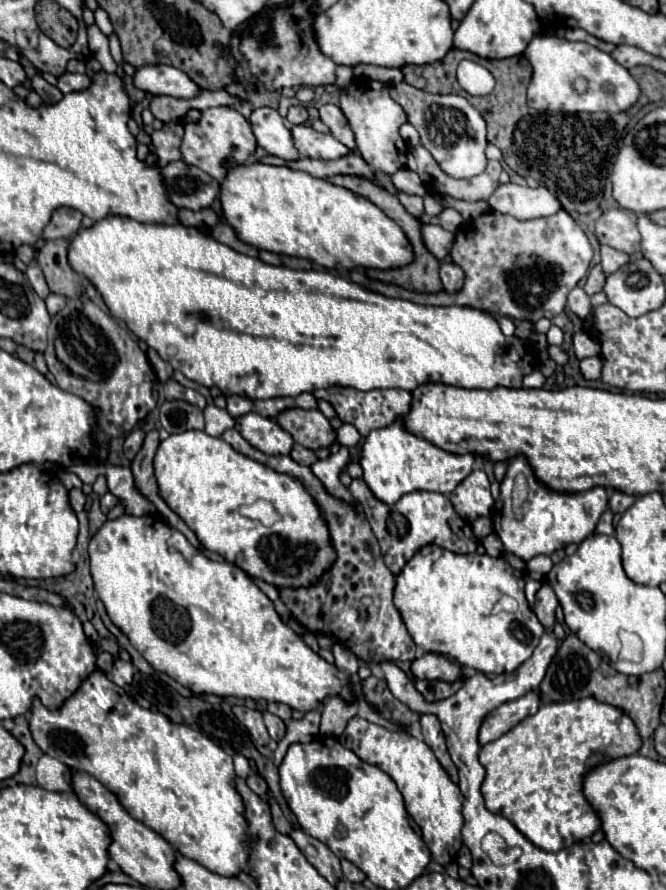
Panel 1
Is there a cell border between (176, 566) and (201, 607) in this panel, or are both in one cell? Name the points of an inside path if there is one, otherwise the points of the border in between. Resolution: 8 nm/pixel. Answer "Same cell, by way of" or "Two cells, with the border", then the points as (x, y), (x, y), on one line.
Same cell, by way of (190, 594)

